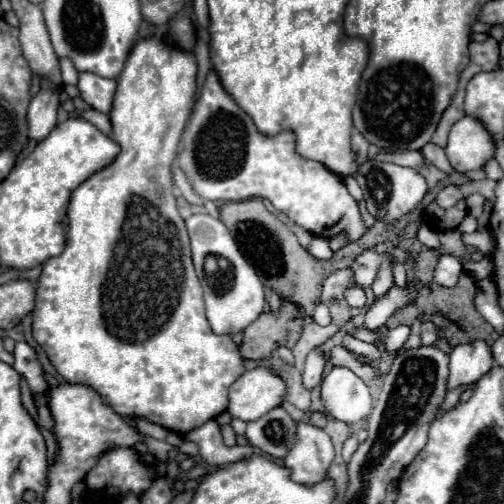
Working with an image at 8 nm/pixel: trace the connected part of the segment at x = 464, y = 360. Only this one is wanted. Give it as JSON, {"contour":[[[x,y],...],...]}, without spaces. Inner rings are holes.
{"contour":[[[483,340],[461,344],[449,356],[447,390],[473,384],[493,368],[493,356]]]}

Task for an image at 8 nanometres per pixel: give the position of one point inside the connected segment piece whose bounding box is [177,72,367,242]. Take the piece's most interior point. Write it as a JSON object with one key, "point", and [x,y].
{"point":[225,158]}

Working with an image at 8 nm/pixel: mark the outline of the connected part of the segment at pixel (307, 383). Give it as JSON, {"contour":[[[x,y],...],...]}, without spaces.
{"contour":[[[315,348],[309,352],[307,360],[305,360],[305,370],[303,370],[303,386],[307,390],[313,390],[321,380],[323,380],[323,370],[325,370],[325,354],[321,352],[321,348]]]}

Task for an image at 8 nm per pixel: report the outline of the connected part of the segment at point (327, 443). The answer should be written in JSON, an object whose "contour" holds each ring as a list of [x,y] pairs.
{"contour":[[[297,422],[297,442],[283,464],[291,470],[291,480],[303,486],[315,486],[327,478],[333,462],[331,438],[309,422]]]}

